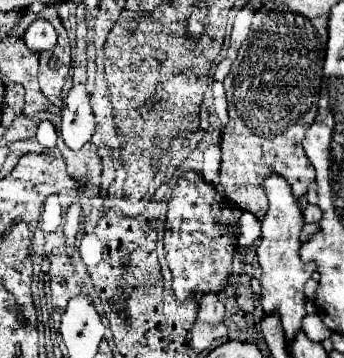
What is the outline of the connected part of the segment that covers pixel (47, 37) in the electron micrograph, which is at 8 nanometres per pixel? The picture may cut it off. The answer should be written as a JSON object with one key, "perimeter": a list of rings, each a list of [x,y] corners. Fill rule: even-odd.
{"perimeter":[[[36,19],[36,21],[30,23],[30,27],[26,29],[26,33],[24,33],[22,39],[26,41],[26,45],[28,45],[32,51],[40,53],[40,51],[52,49],[52,47],[56,45],[56,31],[54,31],[54,27],[50,25],[50,21],[46,21],[46,19]]]}

